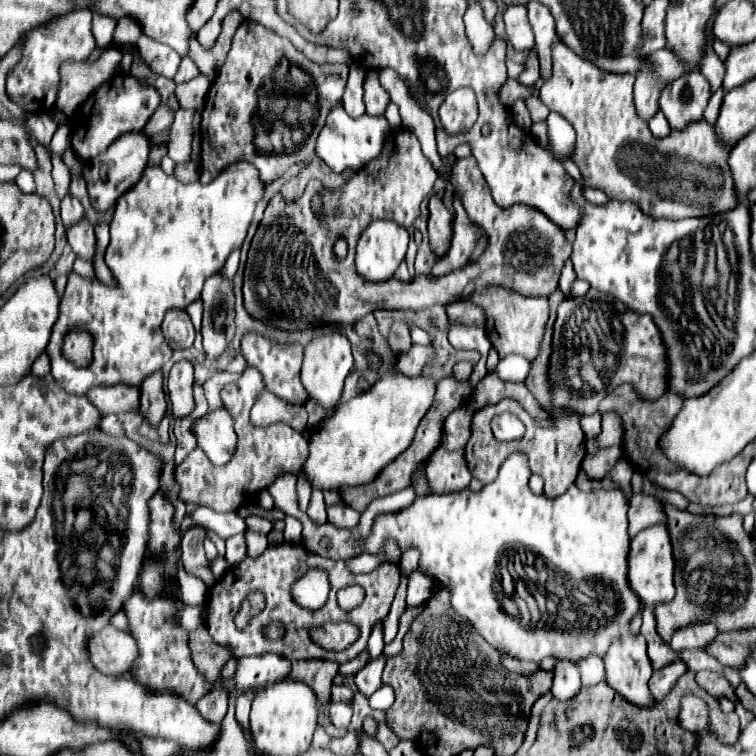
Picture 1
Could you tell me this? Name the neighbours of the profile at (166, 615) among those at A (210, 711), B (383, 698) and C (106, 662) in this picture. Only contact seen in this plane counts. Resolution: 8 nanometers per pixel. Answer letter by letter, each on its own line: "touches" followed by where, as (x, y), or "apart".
A: touches (211, 691)
B: apart
C: touches (136, 646)

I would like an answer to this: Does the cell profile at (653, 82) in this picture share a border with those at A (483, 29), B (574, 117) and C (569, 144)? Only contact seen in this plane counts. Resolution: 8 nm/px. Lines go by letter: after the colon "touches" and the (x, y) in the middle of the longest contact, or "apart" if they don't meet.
A: apart
B: touches (634, 103)
C: apart

